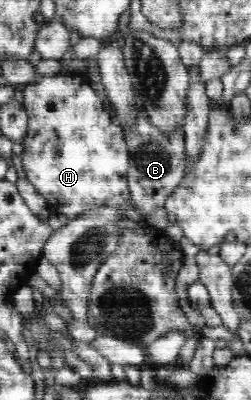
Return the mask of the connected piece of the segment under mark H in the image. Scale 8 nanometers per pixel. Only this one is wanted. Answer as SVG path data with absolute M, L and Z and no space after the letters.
M62 69L64 75L54 75L54 77L42 76L37 81L30 85L23 87L23 107L27 113L27 131L23 135L22 145L22 163L24 171L26 172L26 179L28 183L31 183L36 192L42 195L44 201L48 205L56 205L58 214L65 215L68 219L75 219L80 216L86 216L89 212L95 210L102 210L104 208L112 208L116 210L123 218L128 218L133 222L139 222L141 220L141 213L137 209L137 205L133 203L133 193L129 187L128 171L130 152L128 151L128 144L126 144L126 138L124 138L124 129L117 122L112 125L112 117L104 111L104 105L102 101L98 99L98 93L88 85L84 83L84 79L80 75L70 75L70 72L66 69Z

